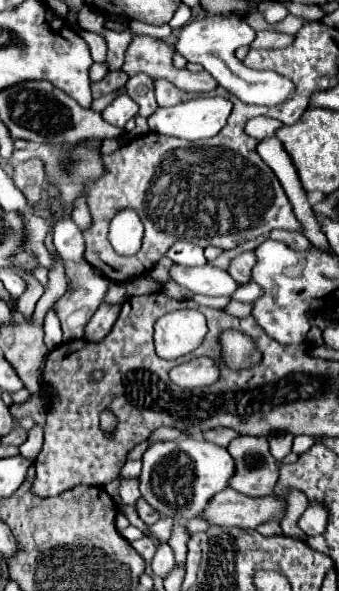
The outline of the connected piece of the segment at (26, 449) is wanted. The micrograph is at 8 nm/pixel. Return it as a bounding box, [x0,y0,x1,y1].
[20,425,42,461]

